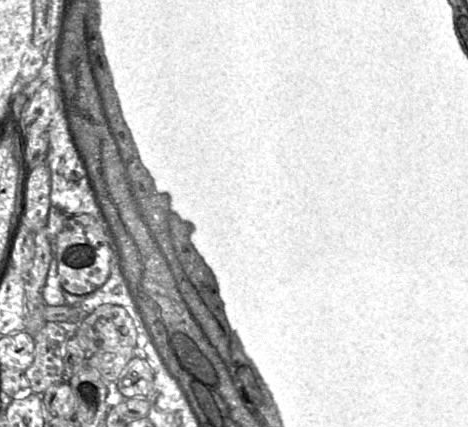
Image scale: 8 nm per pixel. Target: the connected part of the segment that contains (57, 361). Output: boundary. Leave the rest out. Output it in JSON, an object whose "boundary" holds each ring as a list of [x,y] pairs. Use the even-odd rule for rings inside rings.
{"boundary":[[[47,322],[34,335],[35,357],[25,371],[31,392],[42,395],[50,386],[67,381],[64,366],[64,349],[77,324]]]}

